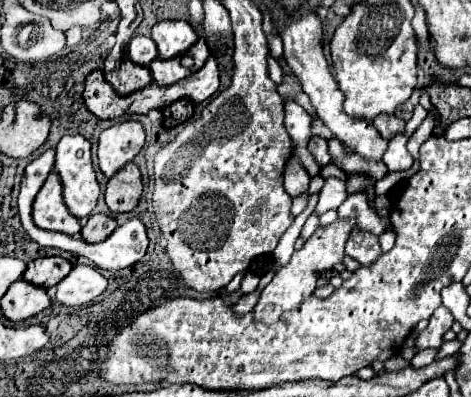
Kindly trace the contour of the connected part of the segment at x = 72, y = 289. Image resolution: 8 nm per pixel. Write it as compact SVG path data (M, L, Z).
M74 264L70 274L58 282L56 300L66 306L88 304L96 296L100 296L108 286L108 280L88 264Z

